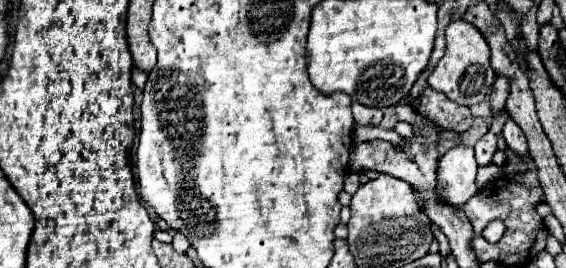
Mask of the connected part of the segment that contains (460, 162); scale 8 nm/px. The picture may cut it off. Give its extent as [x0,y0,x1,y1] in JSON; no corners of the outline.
[436,146,478,210]

